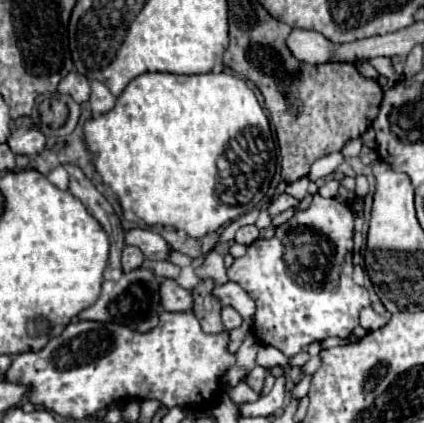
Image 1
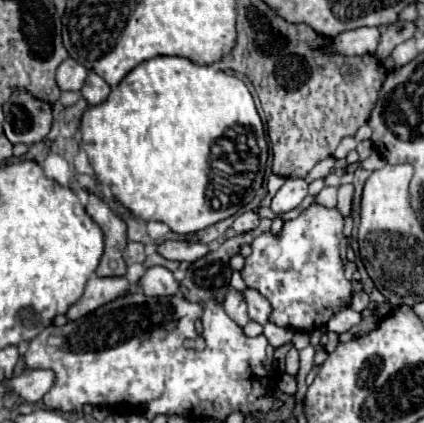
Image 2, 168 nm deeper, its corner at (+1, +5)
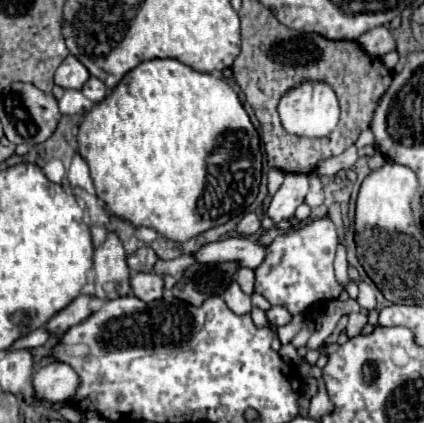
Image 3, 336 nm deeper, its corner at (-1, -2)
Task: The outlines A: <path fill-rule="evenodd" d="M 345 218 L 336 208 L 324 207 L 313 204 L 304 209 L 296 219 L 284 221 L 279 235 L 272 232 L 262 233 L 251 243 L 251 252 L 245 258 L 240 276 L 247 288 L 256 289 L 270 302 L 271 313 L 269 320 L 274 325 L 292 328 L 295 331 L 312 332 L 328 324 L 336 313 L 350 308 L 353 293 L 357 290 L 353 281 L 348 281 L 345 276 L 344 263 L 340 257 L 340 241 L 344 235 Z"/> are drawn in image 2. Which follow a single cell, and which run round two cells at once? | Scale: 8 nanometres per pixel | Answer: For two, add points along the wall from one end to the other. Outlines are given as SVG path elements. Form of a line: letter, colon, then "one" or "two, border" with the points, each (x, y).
A: one

